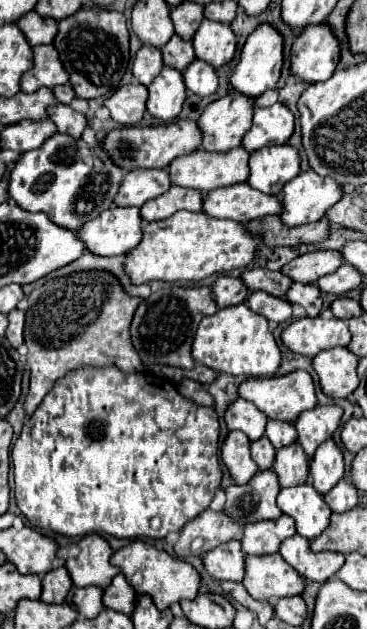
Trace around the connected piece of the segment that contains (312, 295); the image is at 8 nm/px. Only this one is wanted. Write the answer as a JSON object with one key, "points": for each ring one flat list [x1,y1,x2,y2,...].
{"points":[[293,282,293,286,287,292,287,300,291,304,301,304,311,318,319,316,321,306,323,306,323,294,319,292,319,286,317,284]]}

